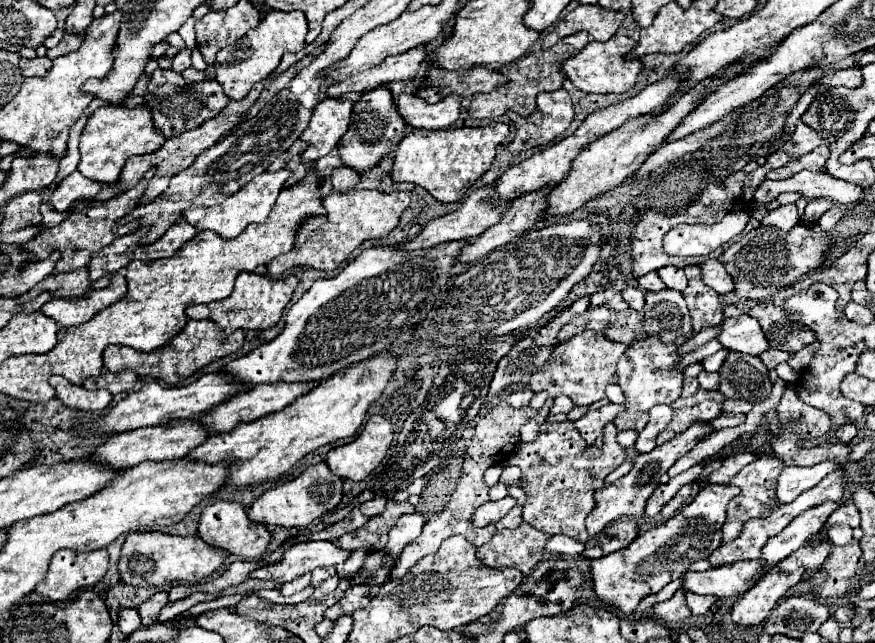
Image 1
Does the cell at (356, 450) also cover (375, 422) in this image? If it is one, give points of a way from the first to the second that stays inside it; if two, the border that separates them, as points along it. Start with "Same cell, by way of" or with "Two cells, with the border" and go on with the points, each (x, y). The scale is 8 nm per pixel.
Same cell, by way of (375, 441)

